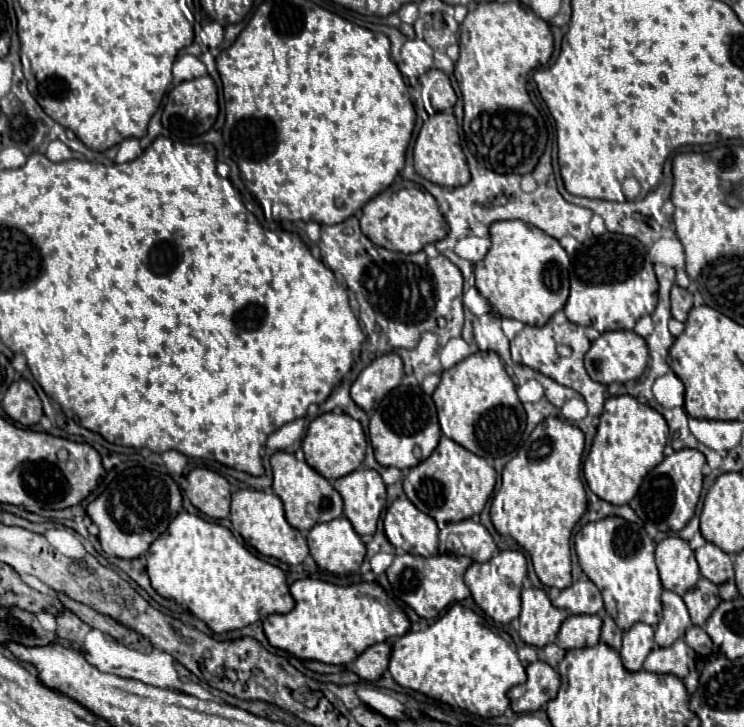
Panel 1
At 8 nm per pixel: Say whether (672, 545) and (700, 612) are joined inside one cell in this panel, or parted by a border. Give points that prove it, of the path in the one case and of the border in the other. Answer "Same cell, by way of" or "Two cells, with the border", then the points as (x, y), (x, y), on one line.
Two cells, with the border (683, 597), (684, 594), (688, 592), (688, 590), (691, 590), (692, 588), (696, 587), (696, 584), (698, 583), (698, 580), (701, 577)

